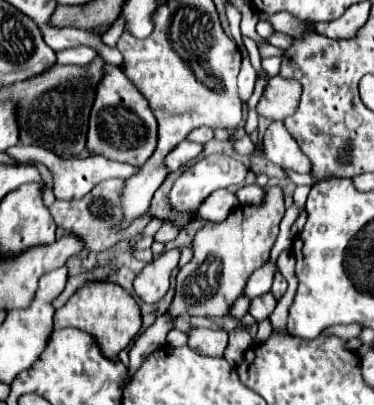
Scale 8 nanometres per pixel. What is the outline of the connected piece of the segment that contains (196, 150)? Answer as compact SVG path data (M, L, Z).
M183 140L177 148L173 148L173 152L171 152L169 156L165 156L163 164L165 164L169 170L179 170L181 166L185 166L185 164L191 162L193 158L197 158L197 156L201 154L201 150L203 150L201 144Z

